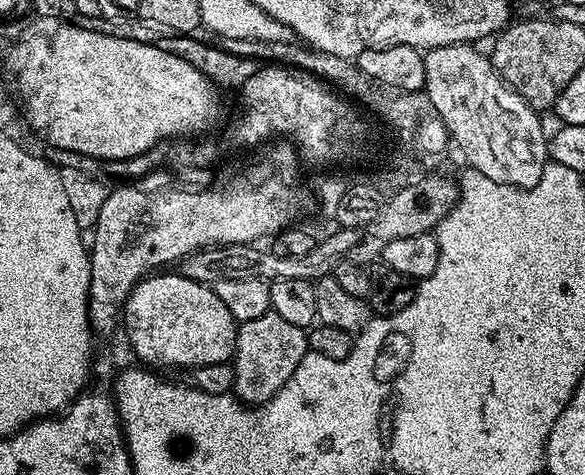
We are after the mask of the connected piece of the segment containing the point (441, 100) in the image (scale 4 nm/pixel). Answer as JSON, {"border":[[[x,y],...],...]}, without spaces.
{"border":[[[471,43],[462,45],[442,45],[433,47],[423,53],[425,63],[425,83],[423,89],[433,101],[437,112],[444,120],[450,134],[450,140],[459,144],[466,164],[481,175],[493,179],[493,183],[512,185],[514,189],[528,189],[537,183],[541,171],[549,164],[547,156],[548,134],[543,134],[543,125],[539,122],[540,114],[517,95],[517,91],[505,84],[491,65],[490,56],[486,52],[478,53]]]}

